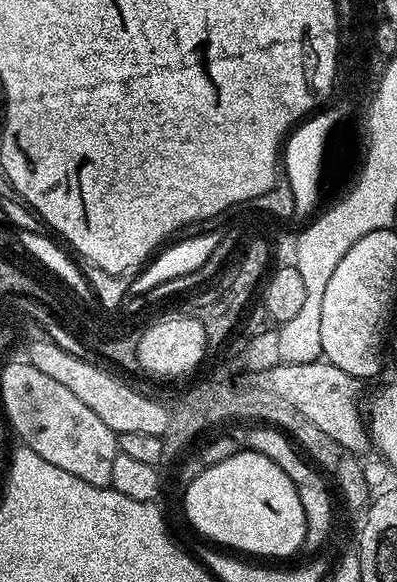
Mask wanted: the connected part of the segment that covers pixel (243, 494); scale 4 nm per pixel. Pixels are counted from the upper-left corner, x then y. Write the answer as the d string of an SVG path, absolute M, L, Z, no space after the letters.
M237 449L234 456L208 466L193 482L187 483L185 490L188 491L184 494L184 514L198 533L212 541L209 543L245 555L261 554L264 560L288 560L291 554L301 553L308 531L302 500L298 500L290 476L270 456Z

